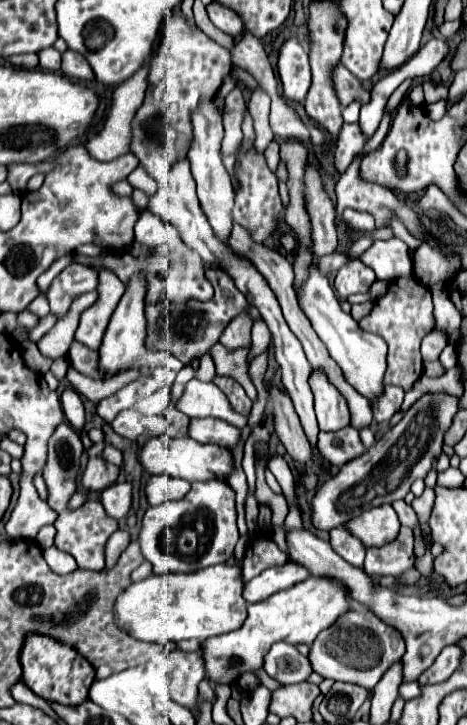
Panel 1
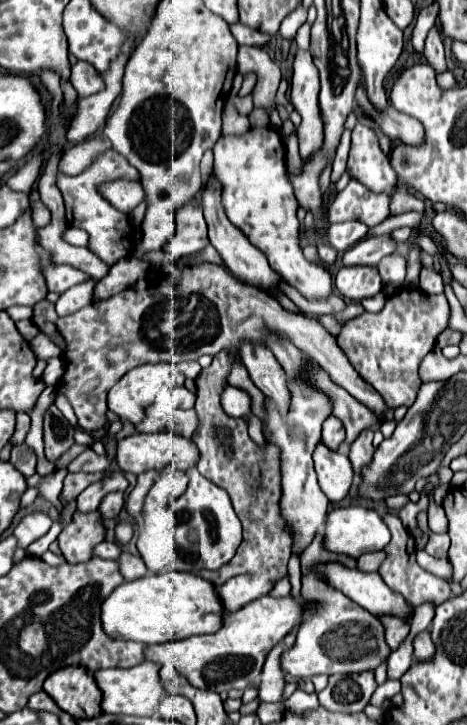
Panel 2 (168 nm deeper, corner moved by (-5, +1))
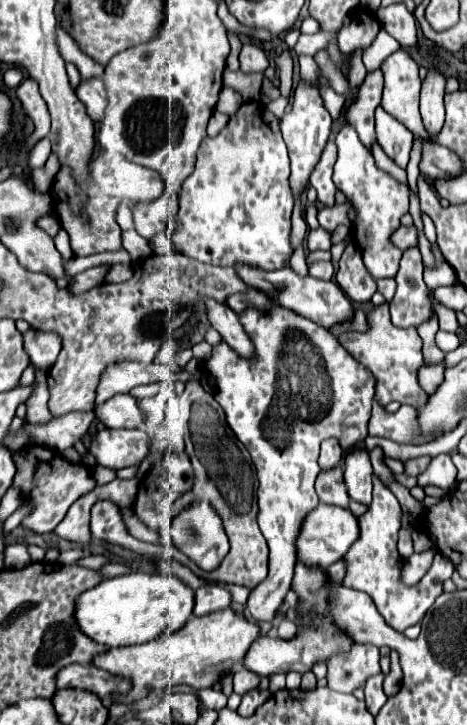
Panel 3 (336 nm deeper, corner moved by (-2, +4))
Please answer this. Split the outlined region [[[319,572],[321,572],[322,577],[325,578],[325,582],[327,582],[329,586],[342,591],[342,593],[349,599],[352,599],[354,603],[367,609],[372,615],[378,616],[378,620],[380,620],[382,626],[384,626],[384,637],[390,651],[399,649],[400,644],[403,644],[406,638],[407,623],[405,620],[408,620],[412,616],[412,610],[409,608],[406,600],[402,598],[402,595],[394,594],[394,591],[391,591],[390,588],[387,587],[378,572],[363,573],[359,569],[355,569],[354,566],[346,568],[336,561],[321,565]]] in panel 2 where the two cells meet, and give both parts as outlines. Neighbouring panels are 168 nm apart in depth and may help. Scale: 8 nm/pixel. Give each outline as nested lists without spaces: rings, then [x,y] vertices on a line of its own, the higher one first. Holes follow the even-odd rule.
[[[336,561],[321,565],[319,572],[329,586],[342,591],[374,616],[389,614],[405,620],[412,616],[406,600],[402,595],[394,594],[378,572],[363,573],[354,566],[346,568]]]
[[[385,614],[378,616],[378,620],[384,626],[384,637],[390,651],[396,651],[406,638],[407,623],[405,619],[395,617],[395,615]]]

